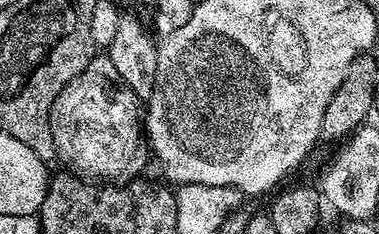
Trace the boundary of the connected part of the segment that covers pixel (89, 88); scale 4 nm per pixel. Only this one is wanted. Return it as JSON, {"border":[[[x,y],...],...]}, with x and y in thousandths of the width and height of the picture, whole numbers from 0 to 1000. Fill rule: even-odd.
{"border":[[[256,235],[240,269],[174,372],[140,444],[140,573],[150,671],[172,684],[185,726],[277,782],[338,782],[375,752],[383,701],[398,688],[398,637],[377,547],[375,436],[319,346],[303,269],[285,235]]]}

